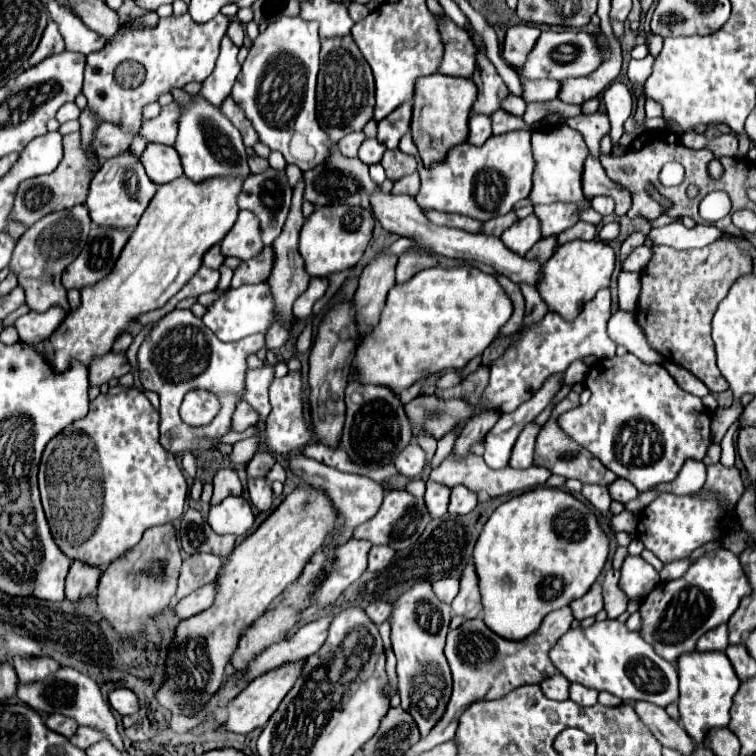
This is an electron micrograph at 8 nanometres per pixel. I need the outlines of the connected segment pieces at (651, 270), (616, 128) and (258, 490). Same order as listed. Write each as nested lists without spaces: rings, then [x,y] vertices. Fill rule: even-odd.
[[[718,240],[698,250],[652,246],[652,258],[642,270],[642,292],[636,322],[644,330],[648,344],[666,360],[684,366],[700,378],[714,394],[728,390],[728,384],[716,366],[710,322],[734,280],[748,272],[752,272],[752,258],[748,250],[726,240]]]
[[[612,82],[602,94],[602,102],[604,102],[604,108],[606,108],[608,116],[610,116],[610,124],[612,124],[610,138],[612,138],[614,146],[616,146],[620,136],[624,134],[624,122],[632,114],[634,96],[632,96],[632,92],[630,92],[630,88],[626,84]]]
[[[250,478],[248,480],[248,494],[250,494],[250,502],[258,510],[270,510],[270,506],[272,506],[272,488],[266,482],[266,478]]]

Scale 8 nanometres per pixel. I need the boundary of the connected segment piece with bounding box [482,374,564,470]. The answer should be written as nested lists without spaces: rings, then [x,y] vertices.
[[[564,374],[558,376],[550,376],[550,380],[546,380],[546,384],[528,400],[524,402],[520,408],[516,408],[516,412],[510,414],[502,414],[500,420],[496,422],[496,426],[488,432],[488,436],[484,436],[482,444],[484,444],[484,460],[490,468],[498,470],[498,468],[506,468],[508,460],[510,460],[510,452],[512,446],[518,438],[518,434],[522,432],[522,428],[532,422],[556,396],[556,392],[562,388],[562,378]]]

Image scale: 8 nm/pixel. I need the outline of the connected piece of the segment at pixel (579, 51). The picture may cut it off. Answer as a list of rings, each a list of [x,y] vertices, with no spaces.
[[[564,30],[564,32],[542,32],[526,64],[520,68],[528,78],[552,78],[564,80],[570,76],[588,76],[602,64],[602,48],[598,48],[596,34],[586,30]]]

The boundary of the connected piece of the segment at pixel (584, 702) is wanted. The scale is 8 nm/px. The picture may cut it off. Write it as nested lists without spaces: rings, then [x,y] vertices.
[[[572,684],[570,686],[570,700],[580,704],[580,706],[594,706],[598,698],[598,692],[592,688],[586,688],[582,684]]]

